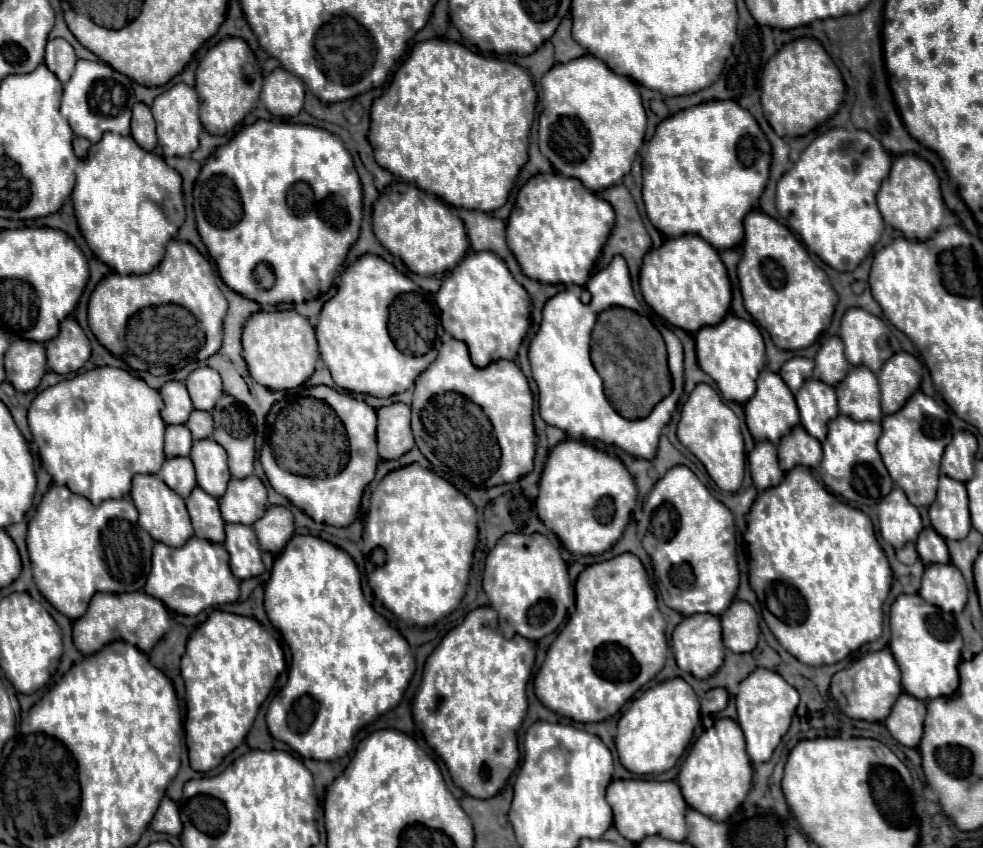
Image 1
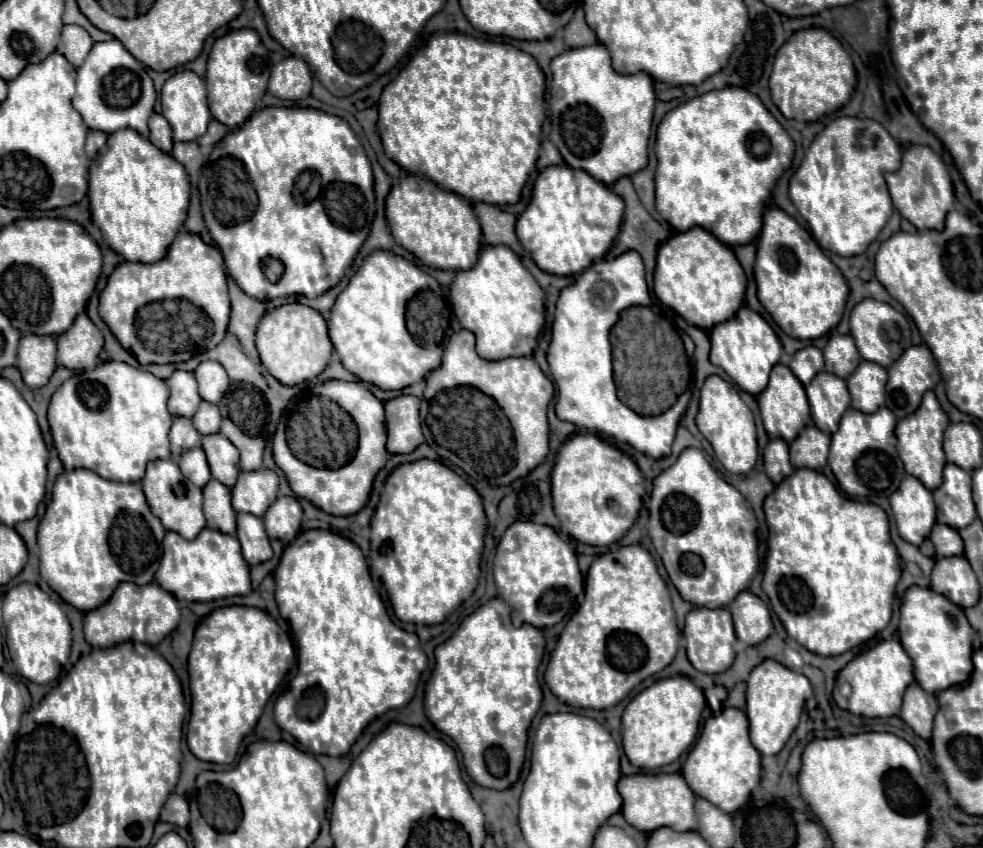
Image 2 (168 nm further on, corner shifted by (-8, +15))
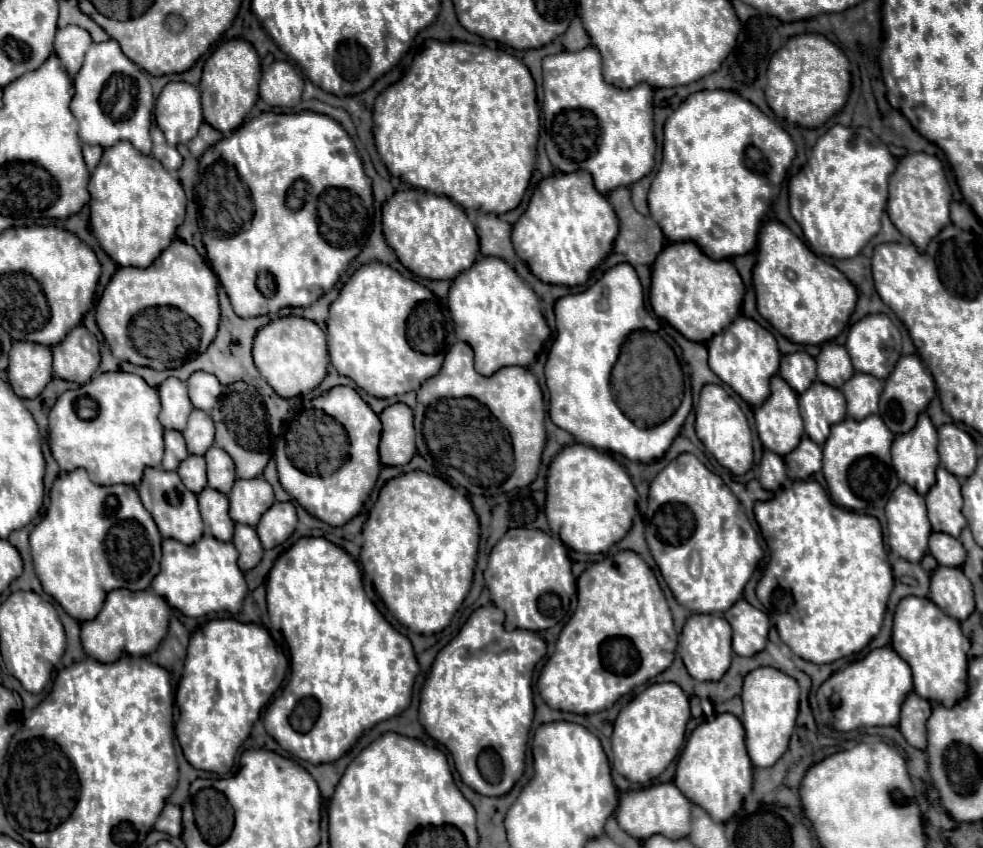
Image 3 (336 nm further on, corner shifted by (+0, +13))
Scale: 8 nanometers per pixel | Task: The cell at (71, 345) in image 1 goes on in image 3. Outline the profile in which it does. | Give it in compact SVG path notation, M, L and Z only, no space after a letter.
M77 325L53 351L53 373L59 379L87 383L99 367L99 341L83 325Z

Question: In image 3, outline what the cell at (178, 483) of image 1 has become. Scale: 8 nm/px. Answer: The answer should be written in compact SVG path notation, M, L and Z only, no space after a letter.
M189 455L189 459L185 459L185 463L181 463L177 473L181 475L181 481L185 483L185 487L189 487L189 491L193 491L193 493L201 493L207 485L205 459L199 455Z

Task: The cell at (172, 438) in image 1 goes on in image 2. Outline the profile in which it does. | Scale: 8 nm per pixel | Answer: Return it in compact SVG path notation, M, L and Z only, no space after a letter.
M173 417L169 439L171 439L171 453L181 455L185 449L197 447L201 435L197 433L197 429L189 417Z

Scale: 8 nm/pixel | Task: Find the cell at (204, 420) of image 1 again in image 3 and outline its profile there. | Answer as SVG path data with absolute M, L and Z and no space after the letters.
M193 409L189 415L187 429L183 431L183 437L191 455L205 455L205 451L215 441L215 425L209 413Z

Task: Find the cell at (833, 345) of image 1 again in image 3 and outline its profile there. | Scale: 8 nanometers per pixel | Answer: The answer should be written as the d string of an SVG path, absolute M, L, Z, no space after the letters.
M825 343L817 357L817 377L829 387L841 389L843 383L853 375L853 365L845 347L837 343Z

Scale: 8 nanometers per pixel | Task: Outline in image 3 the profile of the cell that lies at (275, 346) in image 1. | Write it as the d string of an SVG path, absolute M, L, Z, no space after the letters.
M293 315L275 319L257 333L257 343L253 345L253 359L255 367L277 395L291 399L301 393L309 393L327 375L329 353L327 353L325 333L319 329L317 323L309 319Z

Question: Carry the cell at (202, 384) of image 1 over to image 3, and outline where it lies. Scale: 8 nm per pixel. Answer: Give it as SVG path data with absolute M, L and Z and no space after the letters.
M205 371L193 373L187 381L187 387L189 387L189 399L191 399L193 407L201 409L201 411L211 411L221 395L219 379Z

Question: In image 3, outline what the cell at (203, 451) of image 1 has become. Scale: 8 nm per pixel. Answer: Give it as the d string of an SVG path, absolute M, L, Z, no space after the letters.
M213 445L205 453L205 459L207 459L209 487L227 495L231 491L235 479L237 479L233 459L229 459L229 455L225 455L225 451L221 451L217 445Z

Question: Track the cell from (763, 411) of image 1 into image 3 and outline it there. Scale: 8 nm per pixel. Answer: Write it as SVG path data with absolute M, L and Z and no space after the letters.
M779 377L771 379L771 395L755 409L755 425L765 449L785 457L803 437L797 393Z

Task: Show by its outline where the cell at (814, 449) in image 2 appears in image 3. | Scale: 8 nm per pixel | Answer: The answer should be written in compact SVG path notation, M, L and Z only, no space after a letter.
M807 435L801 439L799 447L785 455L785 463L787 463L787 475L793 481L801 481L801 479L809 479L813 473L817 473L821 469L821 447L817 443L813 443Z

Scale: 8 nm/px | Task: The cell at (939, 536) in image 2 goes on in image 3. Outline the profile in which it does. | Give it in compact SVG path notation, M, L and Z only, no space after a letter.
M933 533L929 537L929 551L937 563L945 567L963 567L967 559L967 551L961 541L945 533Z

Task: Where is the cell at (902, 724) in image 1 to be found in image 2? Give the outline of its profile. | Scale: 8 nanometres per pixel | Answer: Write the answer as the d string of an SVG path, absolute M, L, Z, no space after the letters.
M911 683L903 697L901 719L923 739L931 737L933 717L937 713L937 699L933 693L923 691L917 683Z

